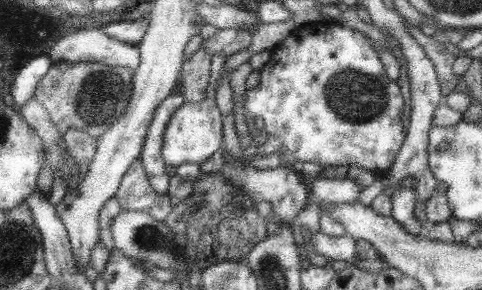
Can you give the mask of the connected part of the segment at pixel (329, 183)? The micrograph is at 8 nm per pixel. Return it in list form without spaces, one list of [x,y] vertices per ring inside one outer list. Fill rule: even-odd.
[[[324,175],[312,178],[312,191],[309,194],[315,196],[318,201],[339,204],[342,202],[357,202],[357,196],[362,187],[352,179],[326,178]]]

